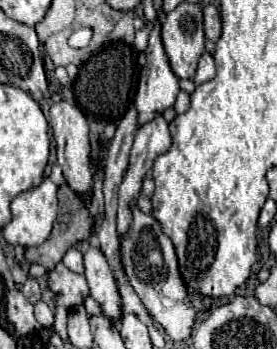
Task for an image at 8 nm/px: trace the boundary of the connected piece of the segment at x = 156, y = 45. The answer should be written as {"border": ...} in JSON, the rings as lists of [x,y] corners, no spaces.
{"border":[[[157,22],[149,36],[147,64],[141,70],[139,88],[135,96],[135,108],[139,110],[139,126],[151,122],[151,118],[171,108],[175,104],[177,94],[179,94],[179,78],[173,74],[169,66]]]}

